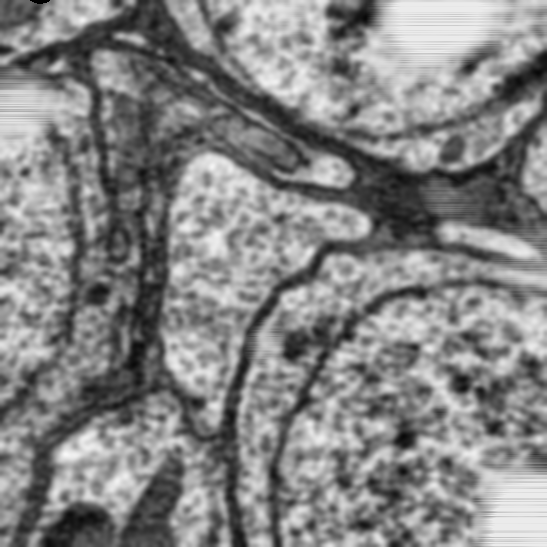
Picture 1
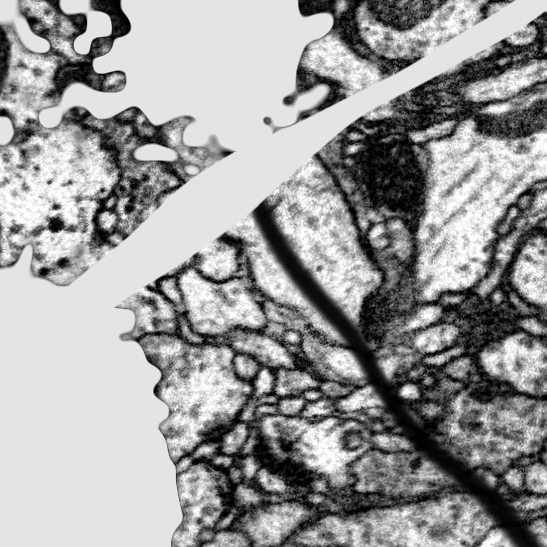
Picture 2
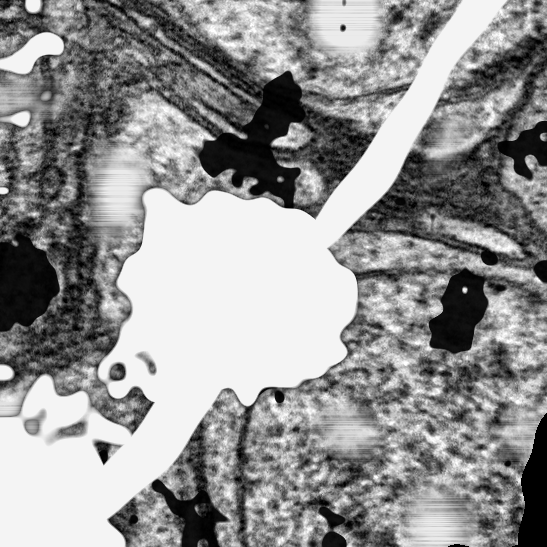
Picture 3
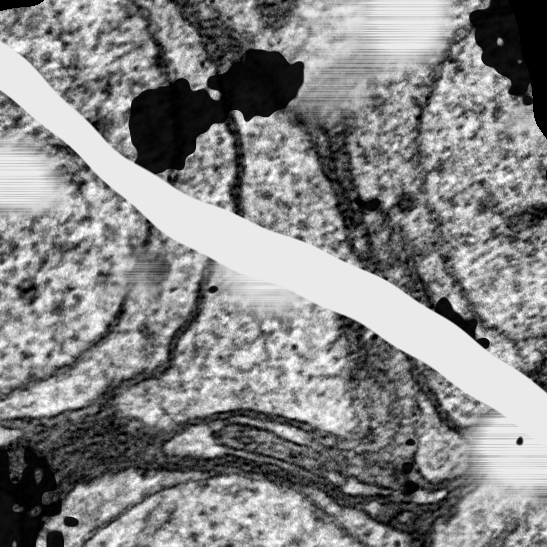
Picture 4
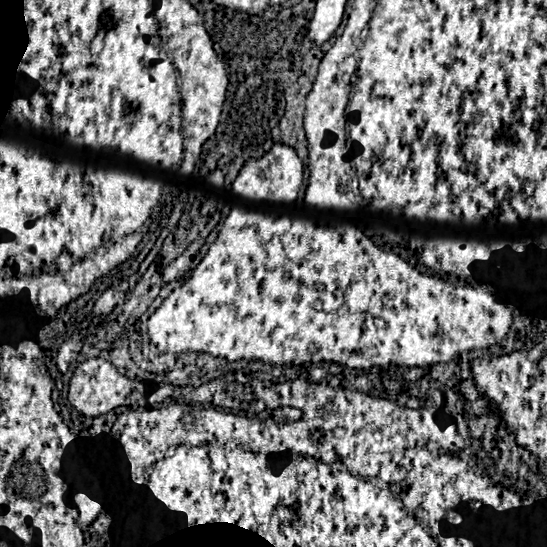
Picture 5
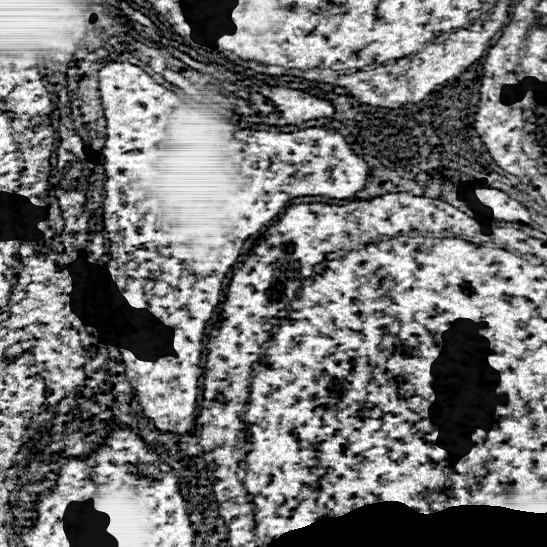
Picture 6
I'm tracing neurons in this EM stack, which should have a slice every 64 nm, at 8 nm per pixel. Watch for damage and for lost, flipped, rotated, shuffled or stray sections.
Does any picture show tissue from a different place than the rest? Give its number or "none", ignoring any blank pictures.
2

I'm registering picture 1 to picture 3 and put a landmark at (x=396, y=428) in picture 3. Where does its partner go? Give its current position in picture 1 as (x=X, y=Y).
(x=434, y=447)

